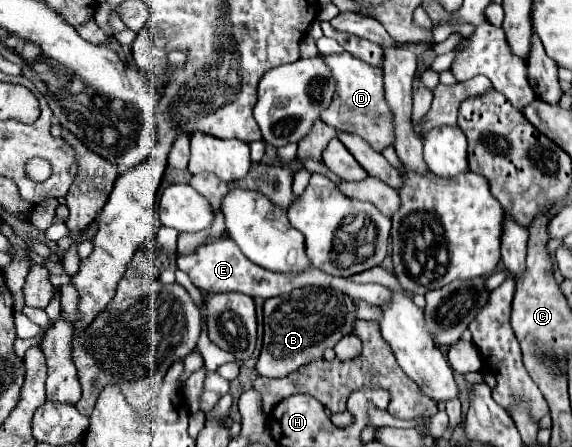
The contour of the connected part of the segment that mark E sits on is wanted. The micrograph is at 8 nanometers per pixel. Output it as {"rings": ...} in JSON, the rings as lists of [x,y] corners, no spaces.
{"rings":[[[230,237],[214,239],[206,245],[196,247],[188,255],[178,255],[178,267],[182,271],[186,271],[190,281],[202,291],[220,291],[220,293],[238,291],[238,293],[246,293],[250,297],[262,297],[262,299],[288,295],[296,287],[306,287],[306,285],[322,287],[324,277],[328,275],[316,267],[310,267],[310,269],[298,271],[298,273],[274,273],[274,271],[262,269],[256,263],[252,263],[248,257],[244,257],[240,247]]]}

